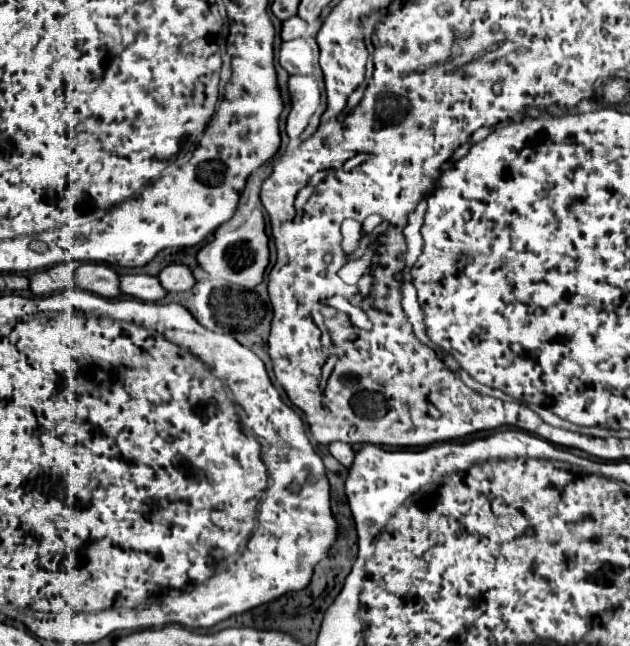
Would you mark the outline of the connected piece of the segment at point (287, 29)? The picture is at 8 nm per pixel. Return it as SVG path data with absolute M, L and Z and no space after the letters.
M289 17L287 21L283 21L281 39L283 41L291 41L291 39L301 37L305 33L305 27L307 27L307 23L301 17Z

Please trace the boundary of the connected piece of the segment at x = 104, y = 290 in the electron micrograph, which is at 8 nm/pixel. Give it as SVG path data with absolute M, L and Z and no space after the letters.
M83 263L75 269L73 281L79 289L97 293L101 297L113 299L117 297L119 291L119 275L103 263Z

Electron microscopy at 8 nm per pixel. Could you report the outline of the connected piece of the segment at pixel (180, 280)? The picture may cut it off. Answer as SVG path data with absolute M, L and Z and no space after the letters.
M167 265L157 275L161 279L161 285L165 291L187 291L195 285L195 279L185 265Z

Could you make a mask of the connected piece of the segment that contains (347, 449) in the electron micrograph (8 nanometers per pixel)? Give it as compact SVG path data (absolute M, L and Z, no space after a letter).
M329 443L329 453L341 463L341 465L345 465L345 467L351 467L351 463L353 463L353 457L355 457L355 451L353 451L353 447L351 445L347 445L347 443Z

